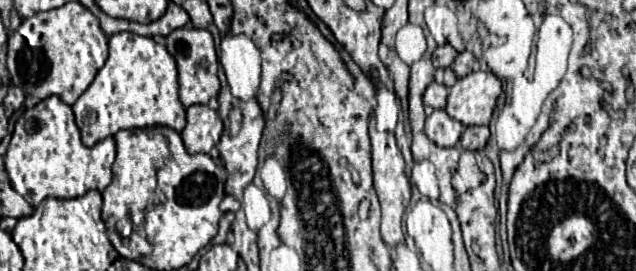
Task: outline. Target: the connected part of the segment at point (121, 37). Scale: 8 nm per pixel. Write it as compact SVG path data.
M132 32L114 34L108 42L108 58L104 66L98 70L88 90L76 100L72 110L84 146L94 146L124 128L168 126L182 132L186 126L186 110L178 100L176 60L166 46L156 44L152 38Z

